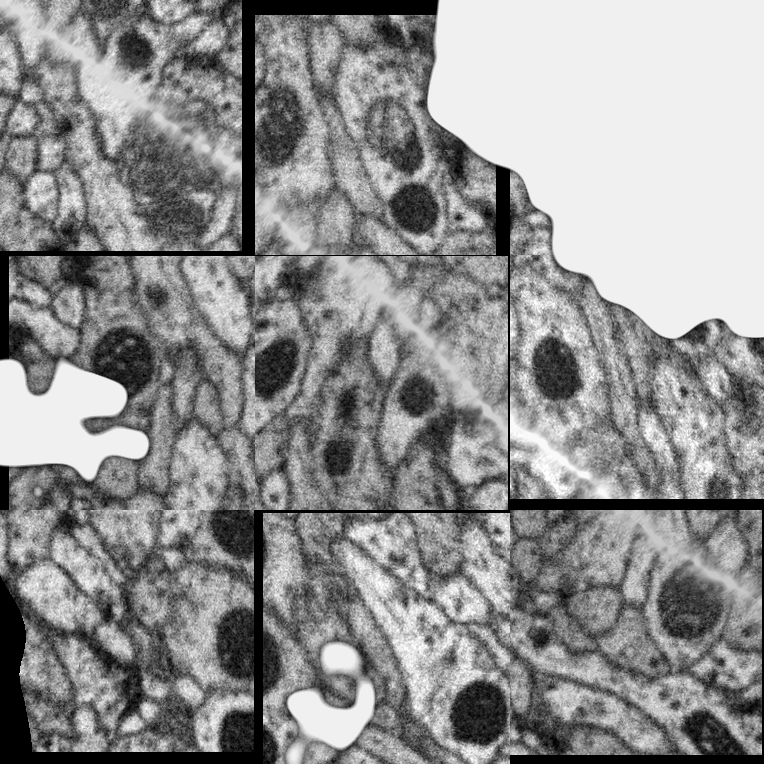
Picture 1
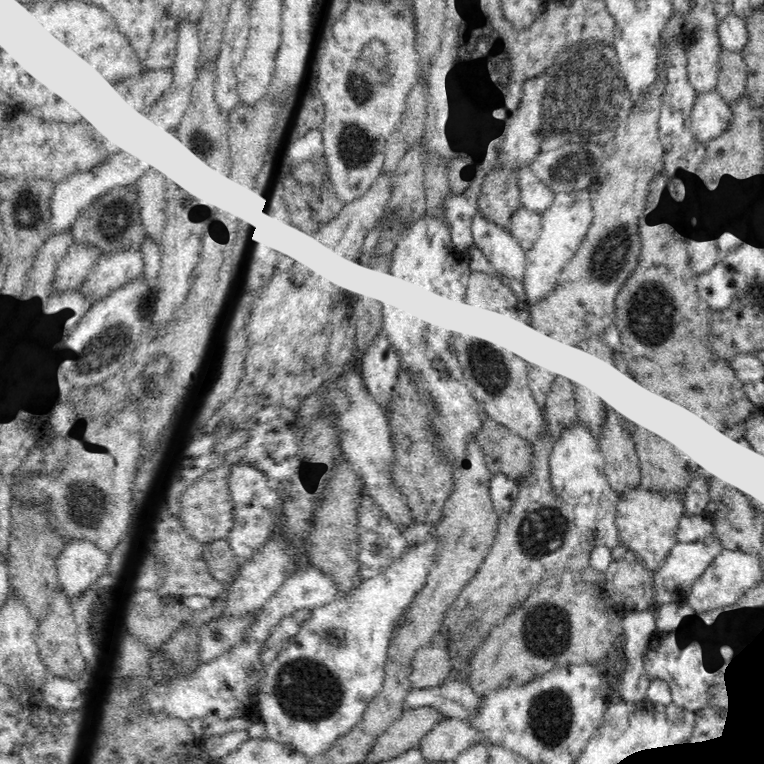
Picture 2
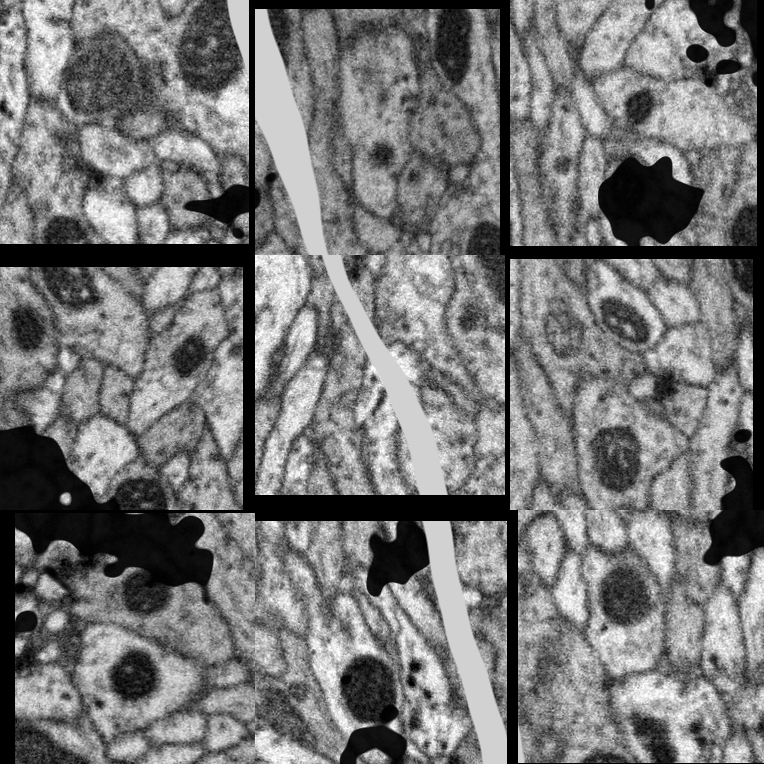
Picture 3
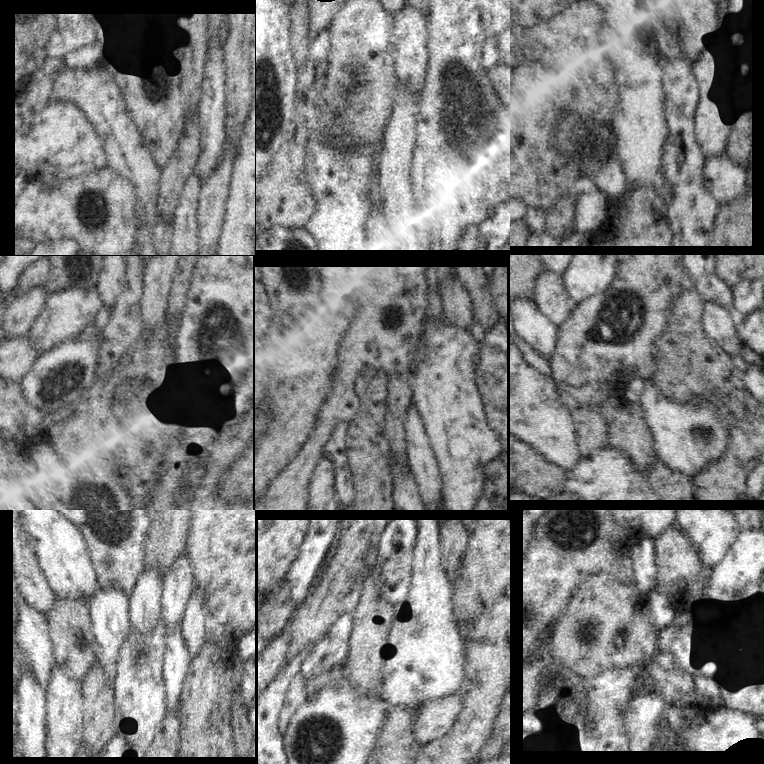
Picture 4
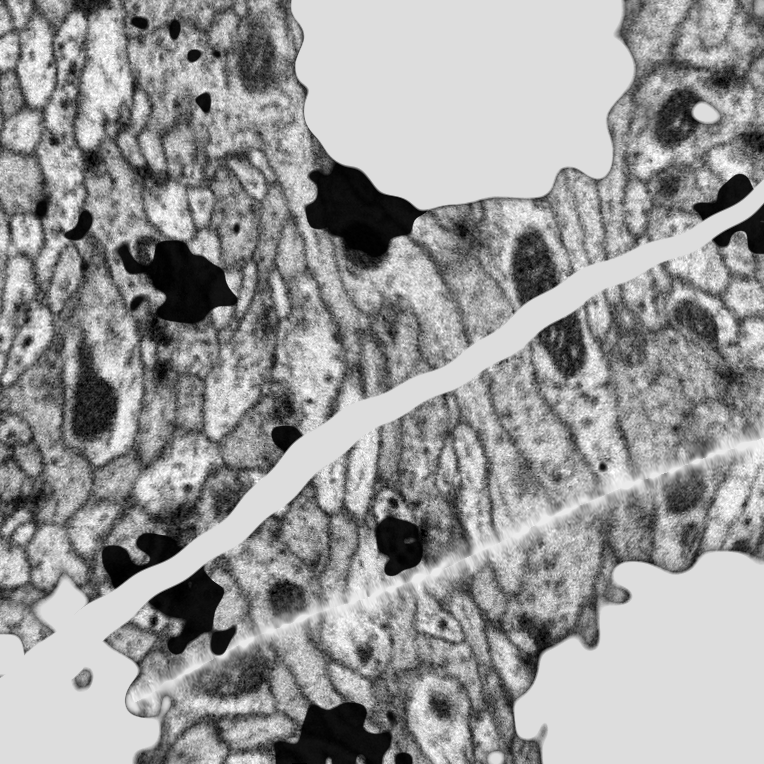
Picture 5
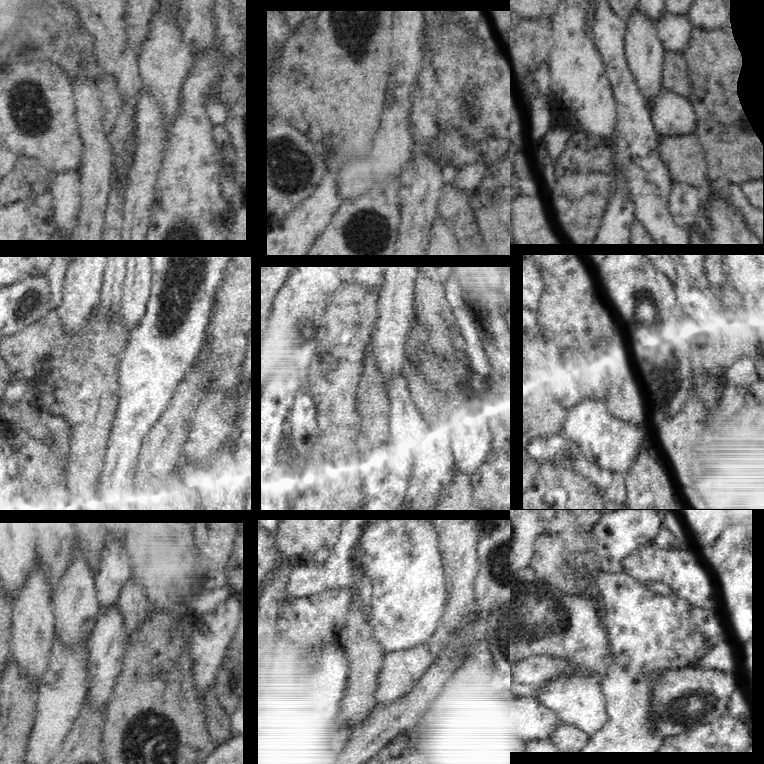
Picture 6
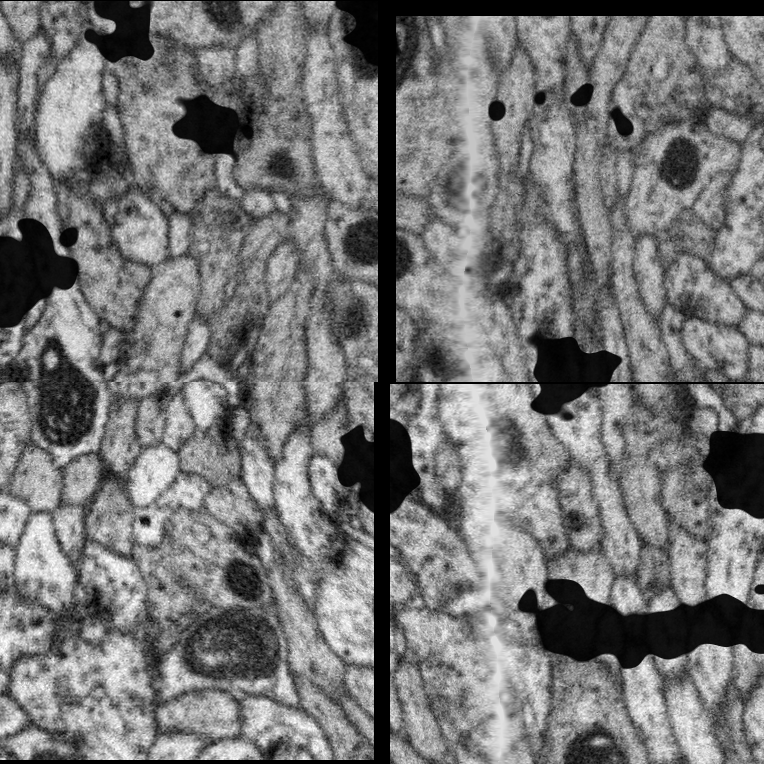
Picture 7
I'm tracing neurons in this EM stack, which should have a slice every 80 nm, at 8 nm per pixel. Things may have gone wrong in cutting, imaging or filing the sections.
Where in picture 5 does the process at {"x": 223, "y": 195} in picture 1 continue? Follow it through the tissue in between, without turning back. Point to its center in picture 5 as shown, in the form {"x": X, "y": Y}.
{"x": 200, "y": 202}

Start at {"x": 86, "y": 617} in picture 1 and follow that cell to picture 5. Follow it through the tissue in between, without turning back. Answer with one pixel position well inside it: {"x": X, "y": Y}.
{"x": 6, "y": 565}

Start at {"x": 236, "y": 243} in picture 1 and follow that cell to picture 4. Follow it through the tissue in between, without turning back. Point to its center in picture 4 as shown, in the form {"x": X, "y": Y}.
{"x": 552, "y": 301}

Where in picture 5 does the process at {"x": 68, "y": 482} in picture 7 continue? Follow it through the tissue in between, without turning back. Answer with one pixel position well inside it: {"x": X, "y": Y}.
{"x": 111, "y": 482}

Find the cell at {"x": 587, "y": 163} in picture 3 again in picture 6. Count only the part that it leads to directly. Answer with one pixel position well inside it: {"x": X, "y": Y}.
{"x": 66, "y": 189}

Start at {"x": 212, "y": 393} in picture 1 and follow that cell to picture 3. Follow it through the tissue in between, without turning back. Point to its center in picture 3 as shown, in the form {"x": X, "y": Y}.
{"x": 114, "y": 391}

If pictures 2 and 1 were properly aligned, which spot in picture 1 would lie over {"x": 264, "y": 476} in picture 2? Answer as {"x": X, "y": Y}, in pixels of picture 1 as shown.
{"x": 476, "y": 479}

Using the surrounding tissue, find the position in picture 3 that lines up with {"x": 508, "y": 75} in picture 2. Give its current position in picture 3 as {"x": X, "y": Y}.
{"x": 186, "y": 54}

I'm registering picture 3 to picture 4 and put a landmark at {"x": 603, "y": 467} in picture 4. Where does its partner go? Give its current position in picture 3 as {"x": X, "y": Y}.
{"x": 103, "y": 443}

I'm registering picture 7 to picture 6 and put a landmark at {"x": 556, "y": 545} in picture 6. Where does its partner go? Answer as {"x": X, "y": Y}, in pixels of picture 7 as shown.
{"x": 187, "y": 589}

